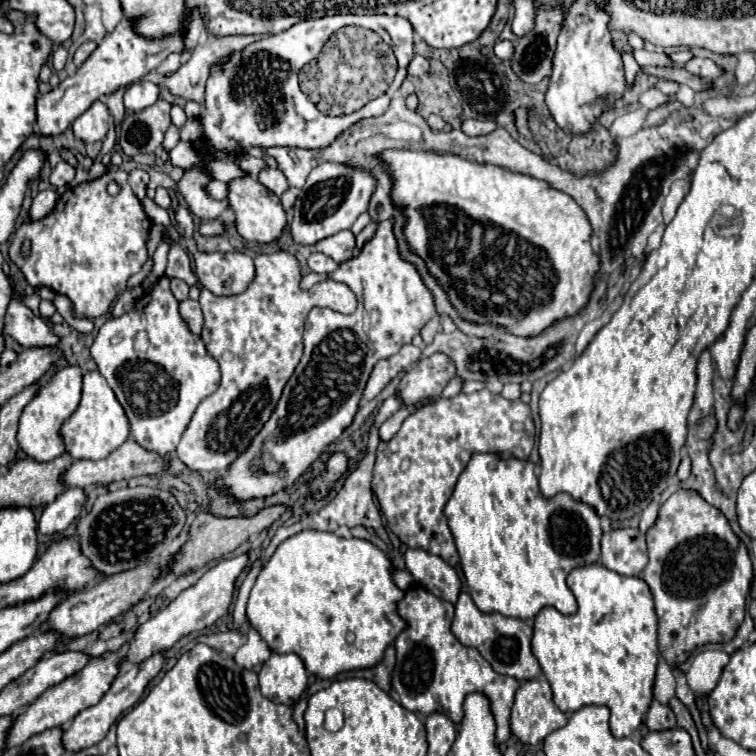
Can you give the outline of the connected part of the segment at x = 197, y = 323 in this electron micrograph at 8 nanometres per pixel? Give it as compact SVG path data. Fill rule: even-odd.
M186 299L186 301L180 303L180 313L186 319L190 331L198 335L200 329L202 329L202 323L204 323L204 315L202 315L200 303L198 301L192 301L192 299Z

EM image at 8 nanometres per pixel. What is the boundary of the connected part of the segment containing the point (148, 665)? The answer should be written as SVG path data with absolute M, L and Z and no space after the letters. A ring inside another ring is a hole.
M154 653L152 657L148 657L148 659L142 661L142 663L130 663L130 665L126 665L126 667L122 667L120 675L114 679L110 691L100 699L100 703L94 705L94 707L88 707L88 709L84 709L84 711L80 711L80 713L74 717L74 723L72 723L68 729L64 729L64 737L62 737L64 747L66 747L68 751L80 751L80 749L86 749L86 747L92 747L92 745L100 743L100 741L106 737L108 729L116 723L116 719L118 719L124 711L132 709L132 707L140 701L144 689L146 689L146 687L150 685L150 681L162 671L164 663L166 663L164 653Z

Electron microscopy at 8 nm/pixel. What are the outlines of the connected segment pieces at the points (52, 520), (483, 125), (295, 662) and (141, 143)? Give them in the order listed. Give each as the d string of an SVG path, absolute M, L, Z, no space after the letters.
M68 487L62 495L56 497L54 503L46 505L42 517L38 521L38 531L42 535L54 535L64 531L78 515L86 501L86 495L78 487Z
M464 119L462 121L462 131L470 137L476 137L476 135L486 135L490 131L496 129L496 123L492 121L480 121L480 119Z
M272 653L260 671L260 691L274 703L292 707L308 685L302 659L296 653Z
M158 99L152 107L128 115L118 129L118 143L122 151L128 157L134 157L138 153L156 153L162 145L166 129L172 123L170 109L170 103Z

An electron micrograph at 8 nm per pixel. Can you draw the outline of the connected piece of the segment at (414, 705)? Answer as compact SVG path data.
M412 585L406 591L404 599L398 603L398 613L408 623L408 629L404 629L394 643L396 645L396 667L394 667L394 673L392 673L392 687L400 695L400 703L408 711L420 713L424 717L430 715L430 713L444 713L456 725L460 725L462 719L464 719L464 707L462 707L464 699L470 693L482 693L484 697L488 697L492 715L496 719L496 745L504 745L512 735L510 733L510 709L512 709L514 695L516 695L520 683L512 677L496 673L492 669L492 665L476 649L464 647L456 639L456 635L452 635L452 629L450 629L452 619L454 619L454 605L452 603L448 603L440 597L434 597L430 591L426 591L420 585Z

